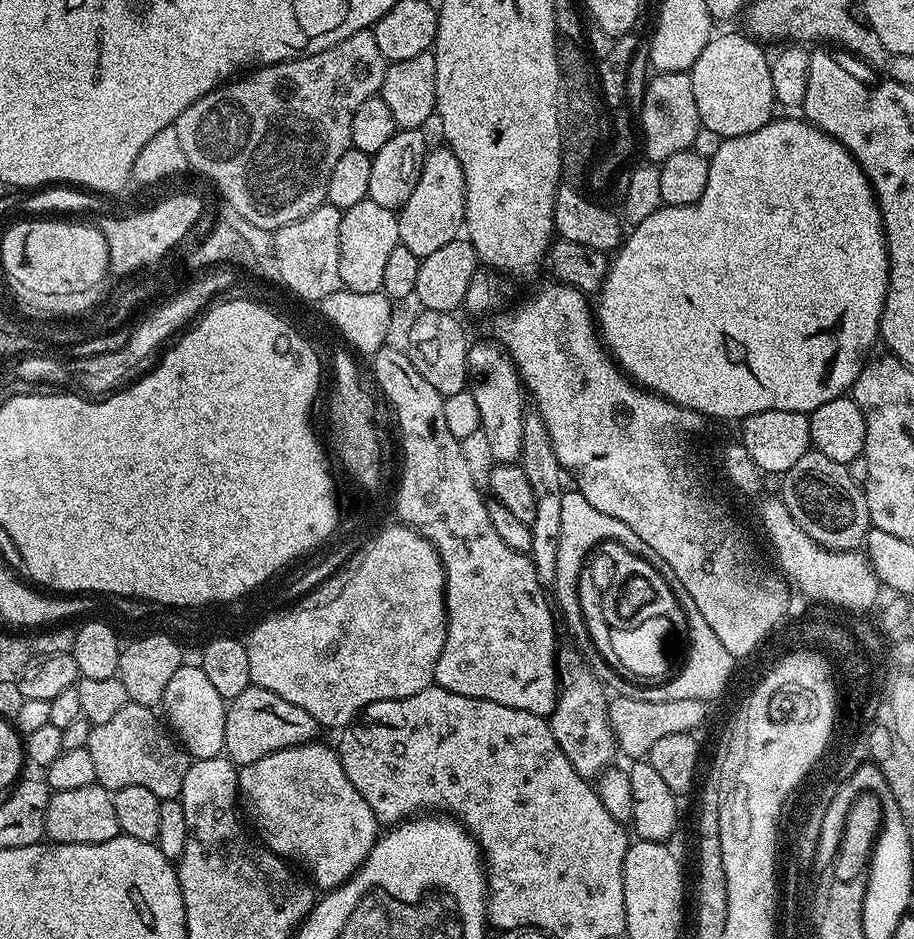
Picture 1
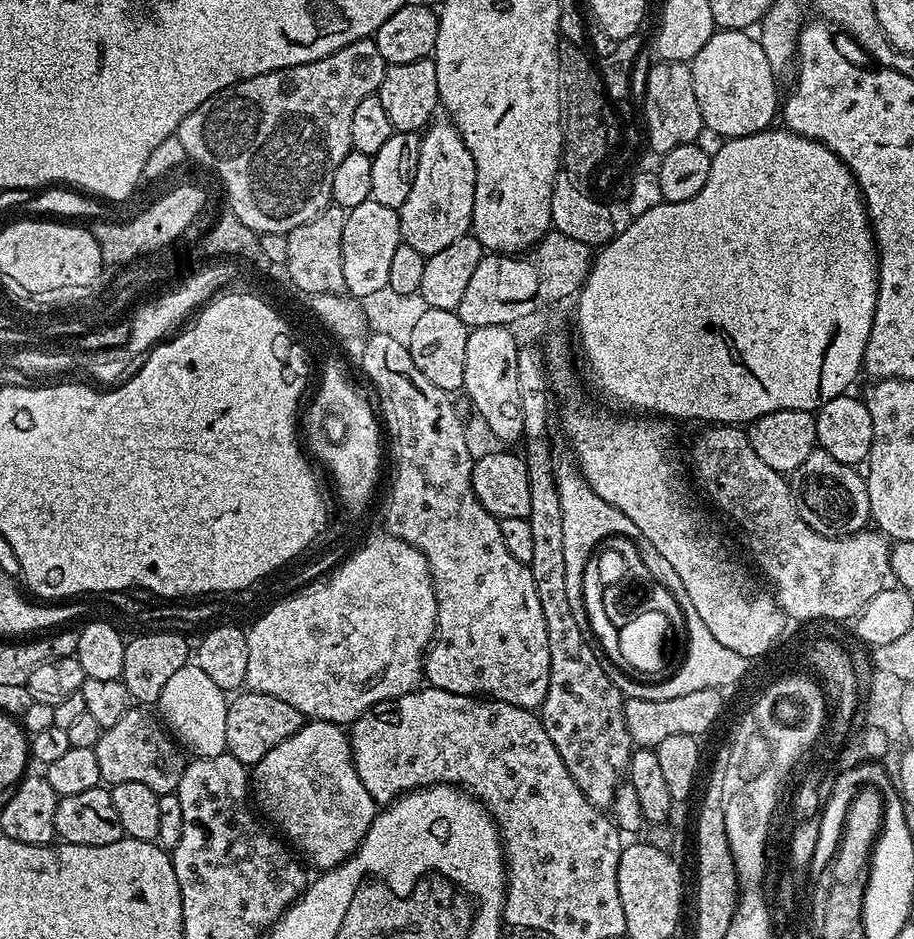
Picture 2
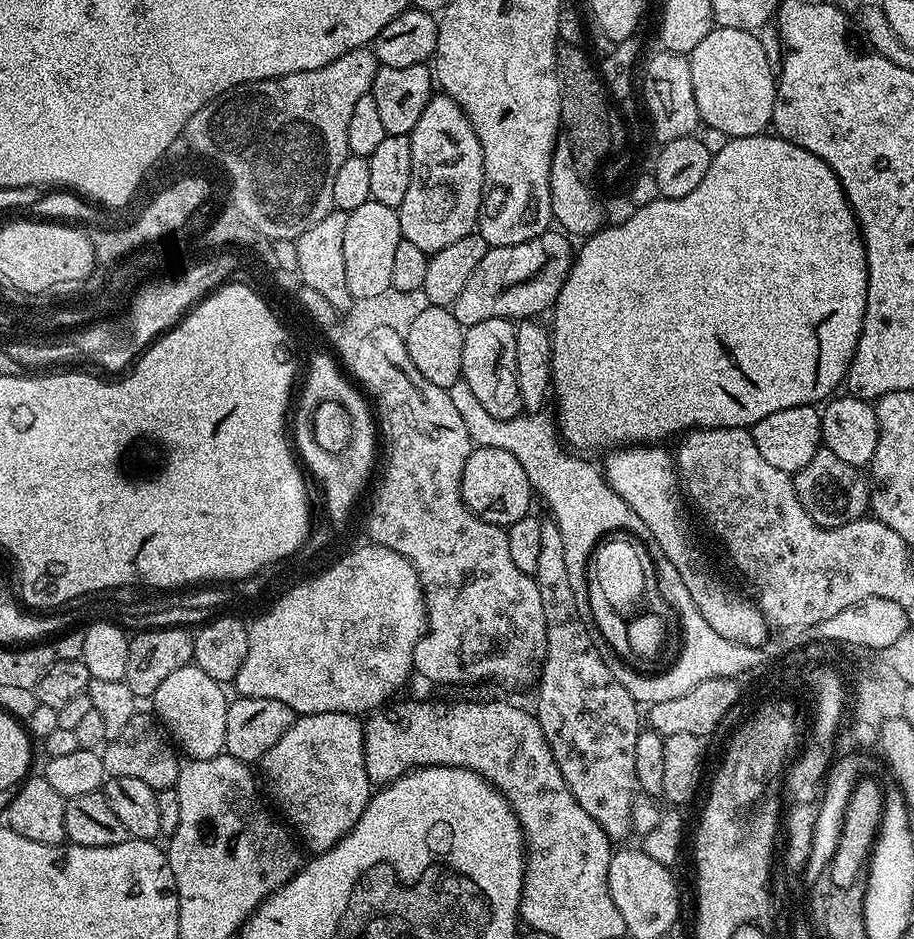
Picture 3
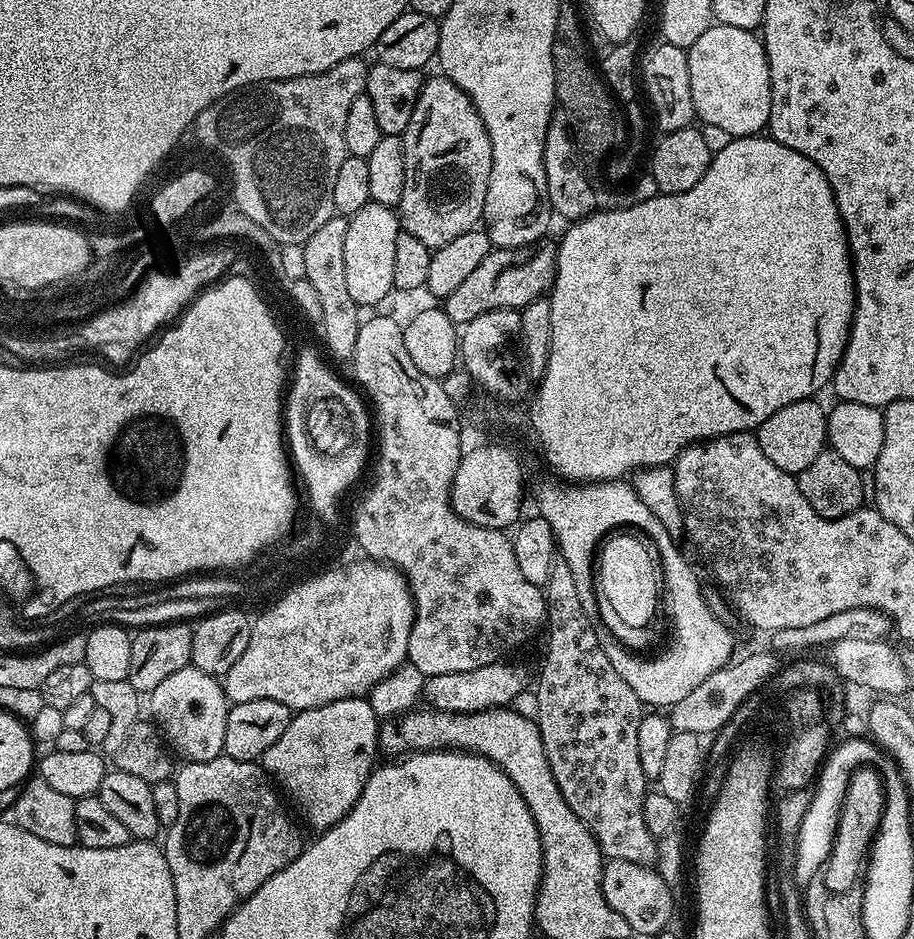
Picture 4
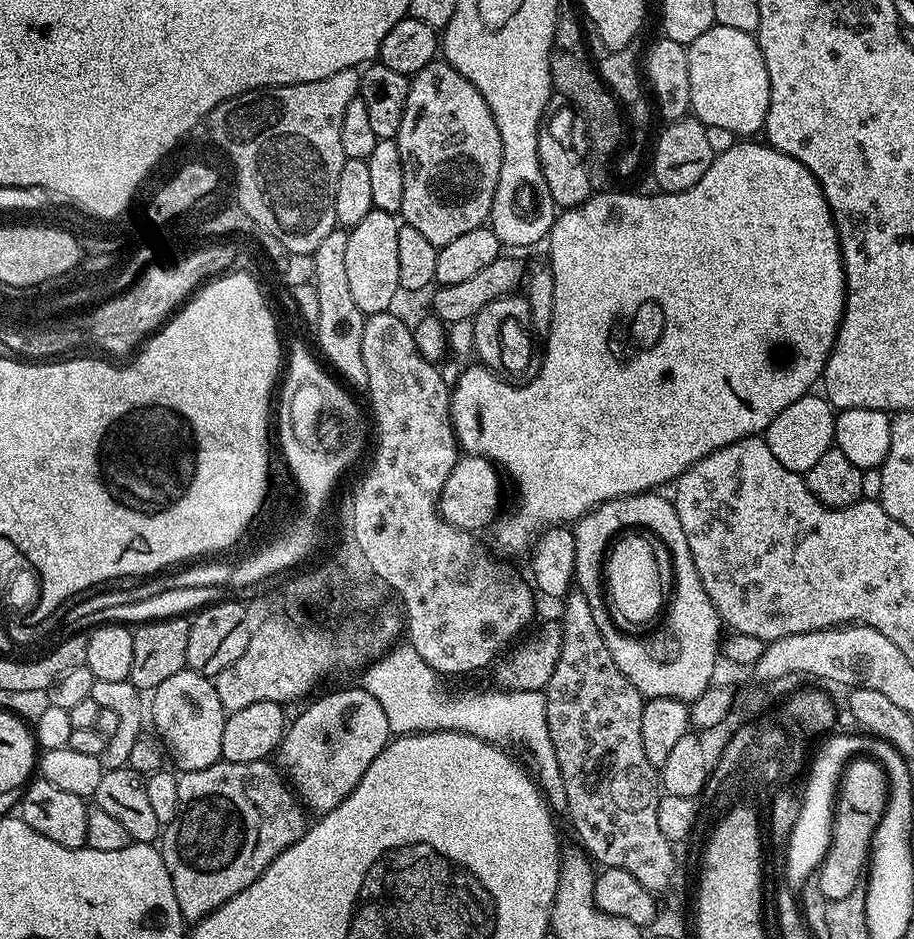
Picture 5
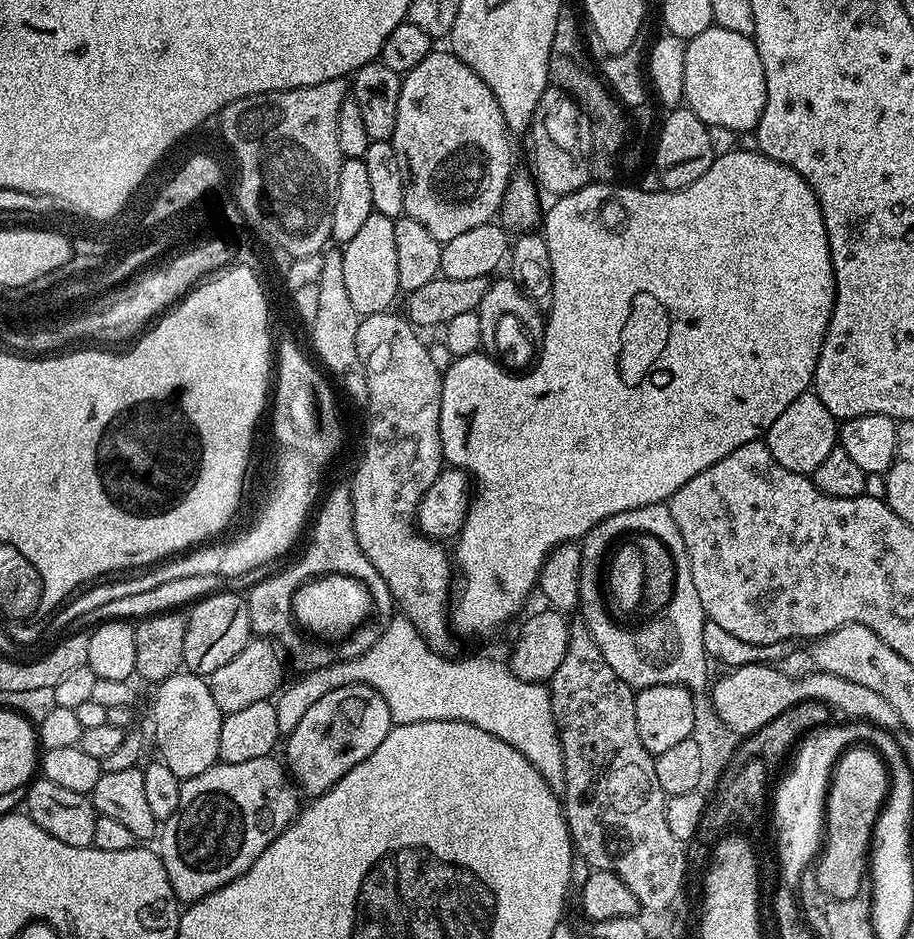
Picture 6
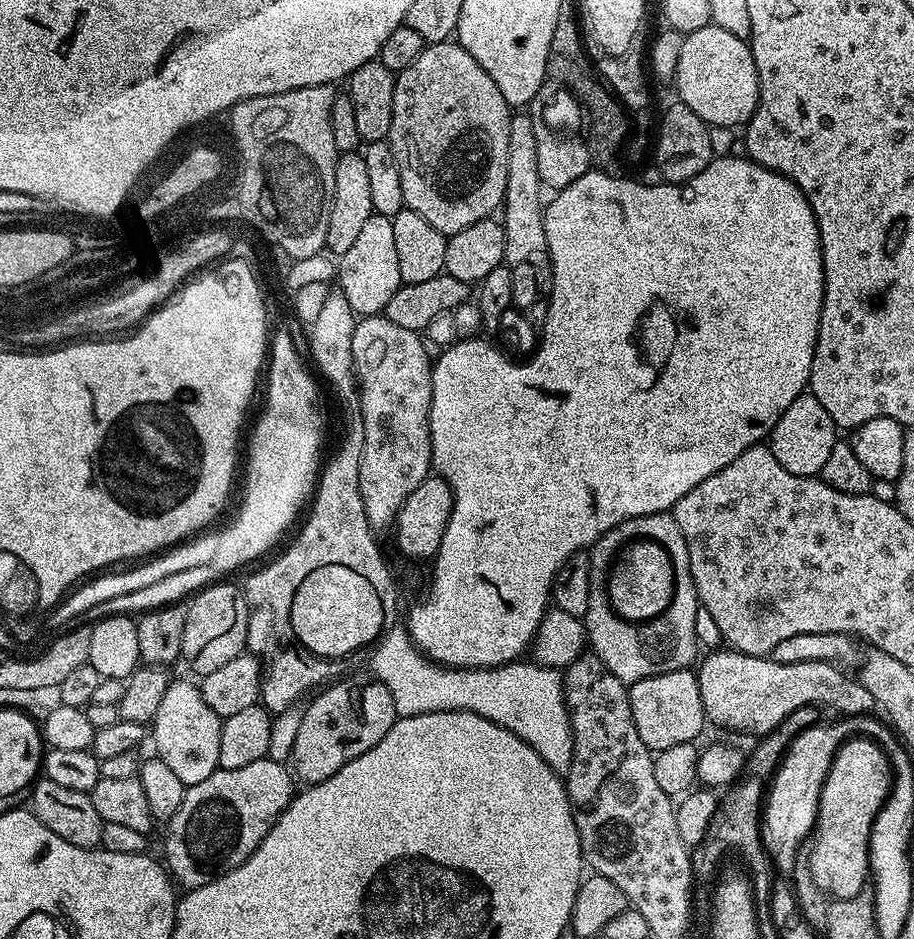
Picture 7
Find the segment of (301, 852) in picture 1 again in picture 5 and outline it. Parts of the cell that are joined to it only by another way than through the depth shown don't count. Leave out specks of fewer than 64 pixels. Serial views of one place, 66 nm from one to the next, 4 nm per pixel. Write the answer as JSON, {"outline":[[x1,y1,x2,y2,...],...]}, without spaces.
{"outline":[[359,686,340,688,337,692,328,692,320,696,309,708,304,708,296,716,296,721,289,723,280,740,280,746,274,753,275,763,279,771,286,777,287,783,294,789,305,809,313,808,316,814,334,810,354,790,354,786,366,774,370,762,378,758,378,754,390,739,388,723,382,714,382,706,371,694]]}

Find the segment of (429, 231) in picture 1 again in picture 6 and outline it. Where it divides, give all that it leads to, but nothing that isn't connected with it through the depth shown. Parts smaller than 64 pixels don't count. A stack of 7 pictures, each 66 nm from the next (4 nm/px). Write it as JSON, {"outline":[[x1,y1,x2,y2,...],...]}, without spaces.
{"outline":[[434,50,426,58,422,58,422,62,418,62,418,66,414,66,414,70,403,73,398,94,398,122,394,126,394,134,390,141,404,171,404,211,406,215,414,218,414,222,419,222,421,226,426,226,426,230,430,230,430,234,434,234,434,238,438,238,441,245,450,242,450,238,464,233,465,230,474,230,474,226,493,223,497,219,508,181,514,175,512,144,508,139,510,139,508,123,506,118,502,118,502,106,498,106,498,98,494,98,490,86,486,86,486,82,482,82,482,78,478,78,478,74,474,74,474,70,470,70,470,66,466,66,466,62,462,62,448,50,444,50,444,52]]}

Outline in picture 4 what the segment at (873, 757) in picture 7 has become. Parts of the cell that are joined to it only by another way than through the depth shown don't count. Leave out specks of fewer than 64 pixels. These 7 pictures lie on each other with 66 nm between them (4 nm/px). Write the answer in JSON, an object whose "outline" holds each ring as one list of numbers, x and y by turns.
{"outline":[[860,768,850,778,846,794,842,798,840,817,836,823,836,837,832,840,832,849,822,869,822,880,829,893,850,890,854,882,862,879,866,861,870,856,876,831,880,829,880,819,884,813,884,784,879,772,872,768]]}

